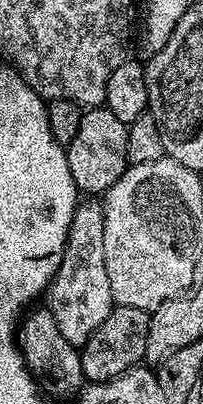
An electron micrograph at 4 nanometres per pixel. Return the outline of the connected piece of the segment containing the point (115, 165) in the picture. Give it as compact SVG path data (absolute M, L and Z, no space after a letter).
M88 107L82 112L82 123L78 125L78 135L74 135L74 143L66 146L70 175L74 179L77 190L81 194L97 193L103 195L128 169L130 164L126 151L128 126L106 107Z

